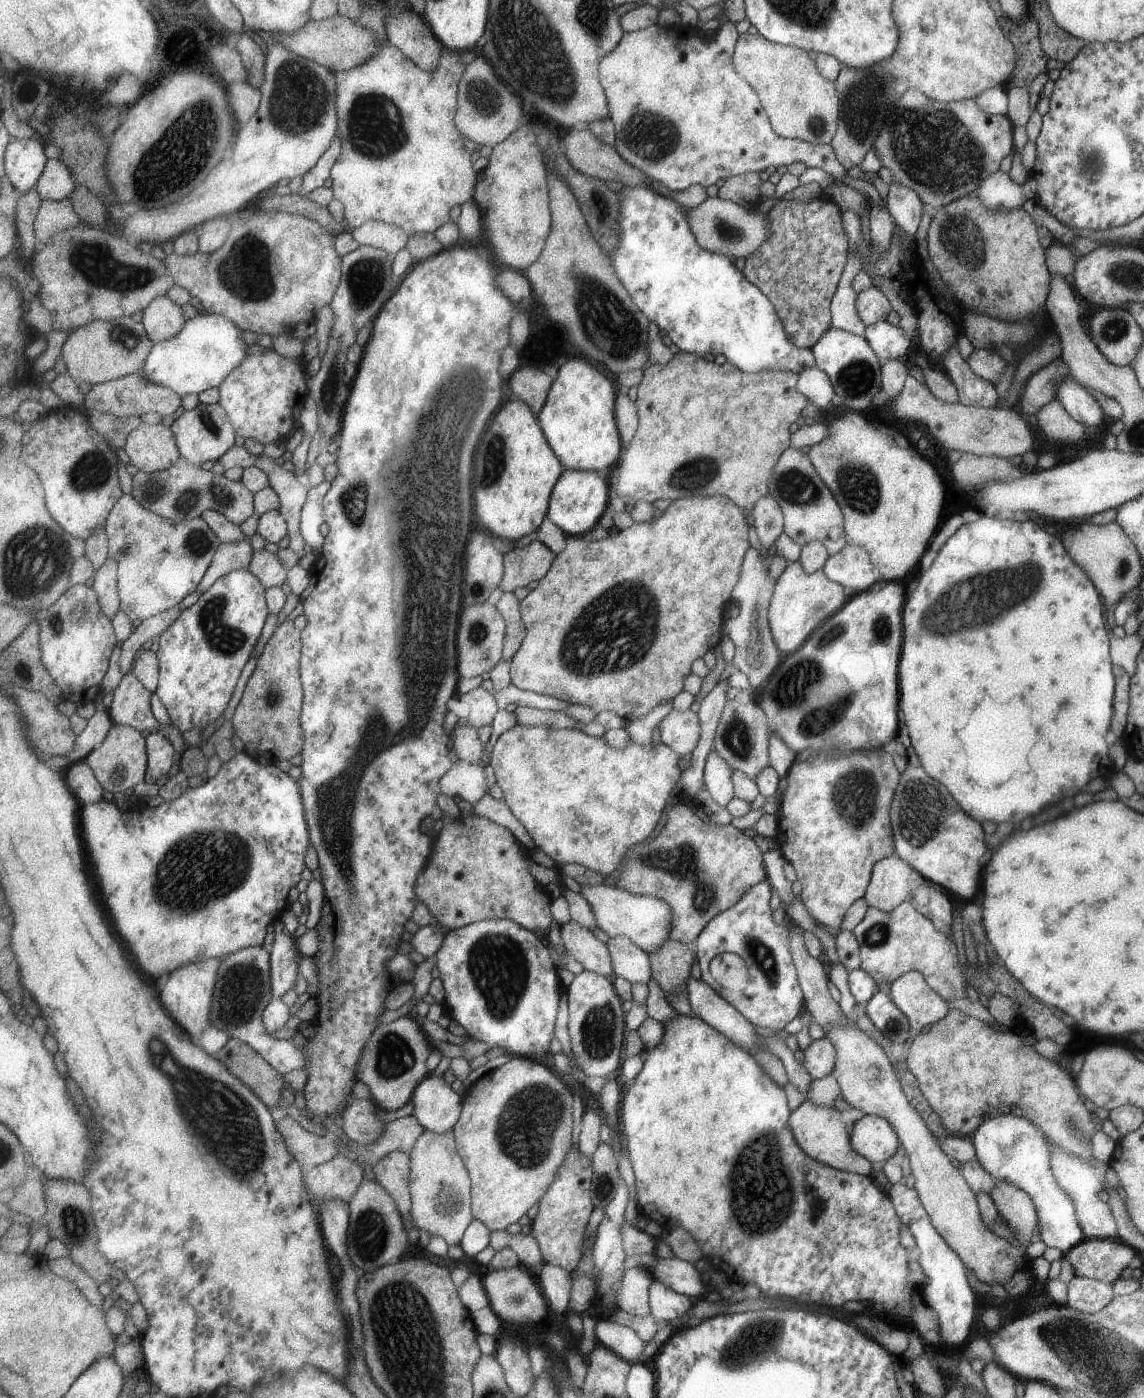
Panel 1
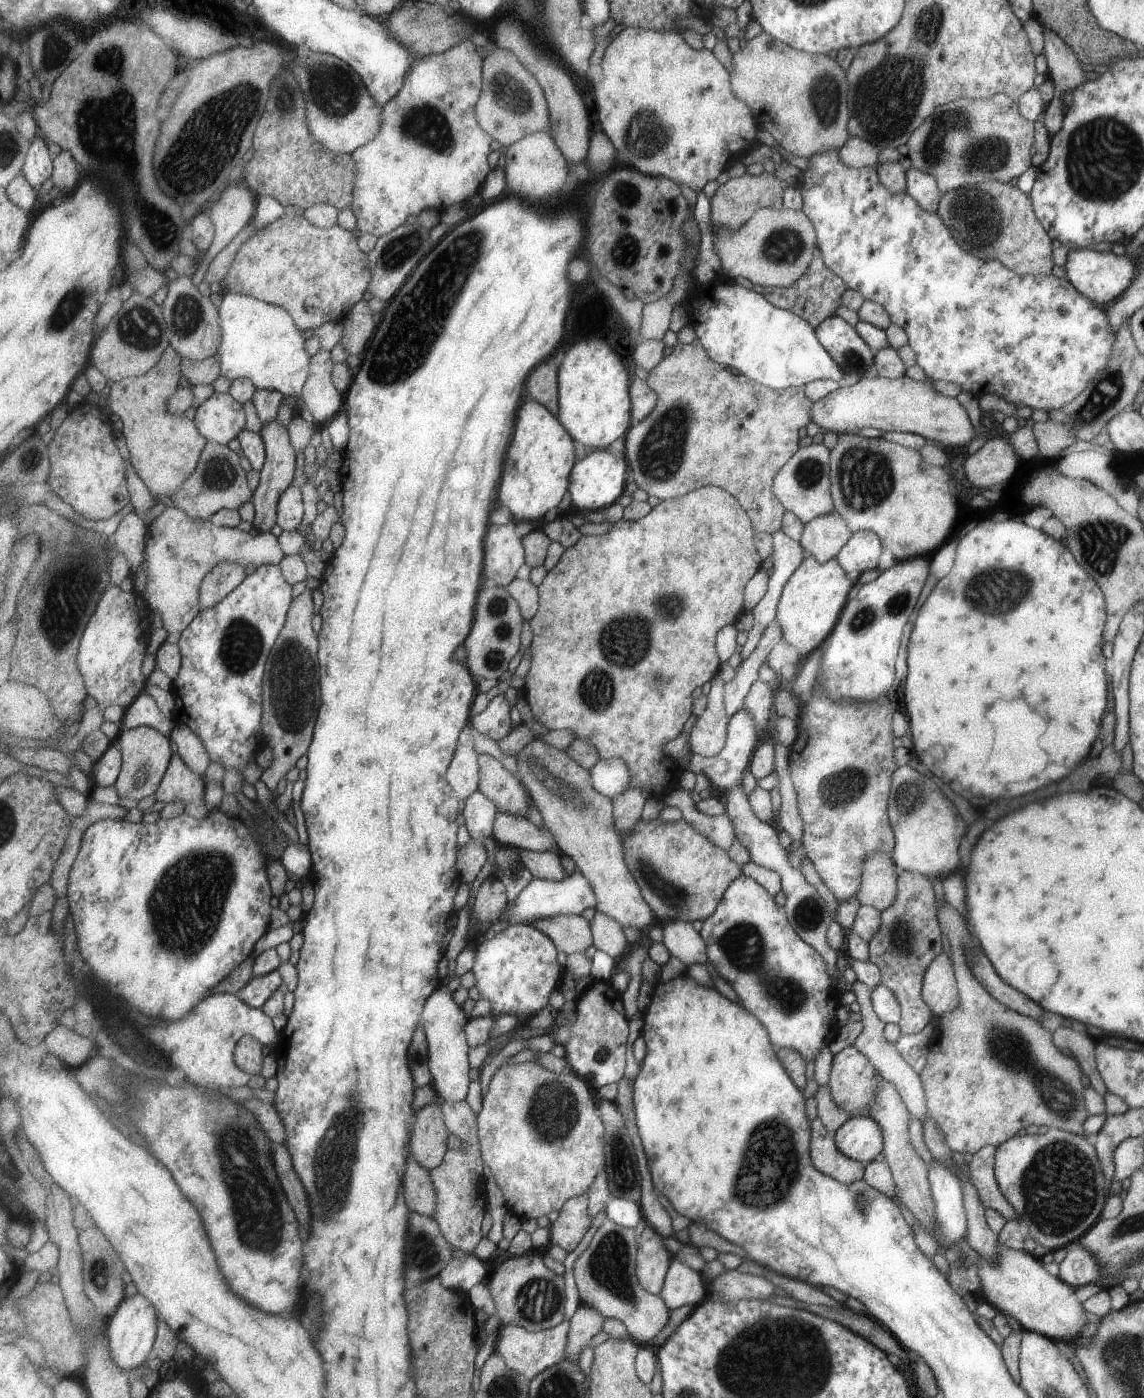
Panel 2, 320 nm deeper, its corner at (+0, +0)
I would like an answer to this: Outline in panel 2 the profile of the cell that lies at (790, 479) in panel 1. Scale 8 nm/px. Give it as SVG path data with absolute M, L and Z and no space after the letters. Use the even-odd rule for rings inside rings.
M809 444L793 453L792 458L777 472L772 481L773 494L805 524L816 516L830 513L834 506L830 495L829 449L822 444Z

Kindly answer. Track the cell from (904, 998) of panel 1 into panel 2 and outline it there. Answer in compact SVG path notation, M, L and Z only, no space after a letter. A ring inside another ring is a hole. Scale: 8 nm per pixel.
M938 955L928 966L922 978L921 996L932 1014L938 1016L959 1004L955 971L947 955Z

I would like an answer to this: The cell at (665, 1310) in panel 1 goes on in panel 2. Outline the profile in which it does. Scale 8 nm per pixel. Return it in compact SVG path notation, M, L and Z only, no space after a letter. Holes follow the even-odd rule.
M672 1259L669 1272L660 1295L666 1300L670 1310L695 1304L697 1307L706 1300L705 1280L700 1271L692 1269L681 1259Z

